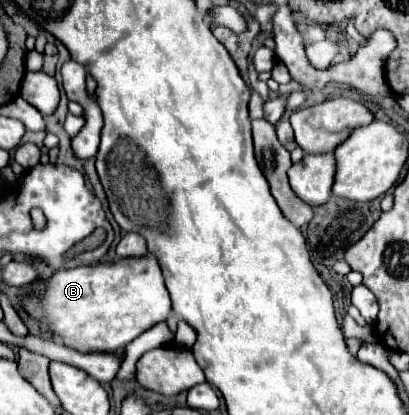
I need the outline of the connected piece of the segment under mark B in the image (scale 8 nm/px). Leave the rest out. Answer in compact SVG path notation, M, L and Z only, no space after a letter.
M153 254L119 258L113 262L97 262L71 270L55 272L43 286L37 298L23 298L25 310L49 326L49 332L63 340L69 348L79 352L117 352L123 350L131 340L149 330L151 326L167 320L171 314L171 298L163 282L161 268Z

